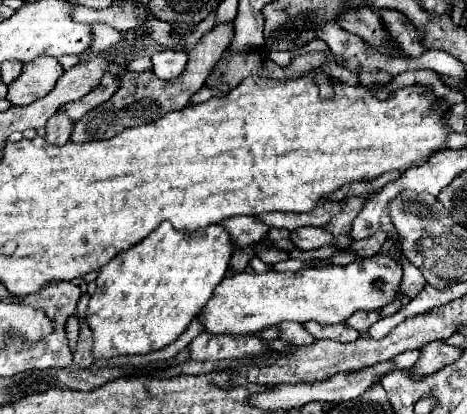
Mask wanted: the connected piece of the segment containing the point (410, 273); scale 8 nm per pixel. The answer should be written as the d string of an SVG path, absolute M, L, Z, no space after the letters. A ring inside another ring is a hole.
M401 257L400 262L403 268L403 278L400 286L400 291L403 295L410 299L413 299L417 294L419 294L426 281L421 273L421 271L413 266L405 257Z

